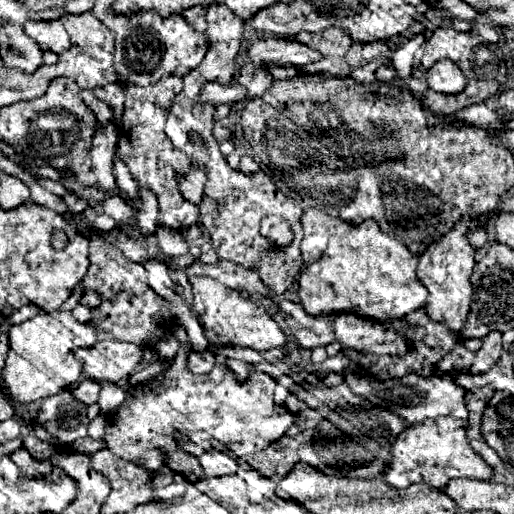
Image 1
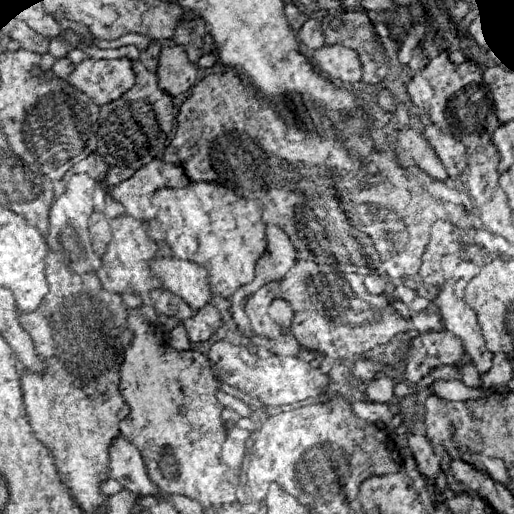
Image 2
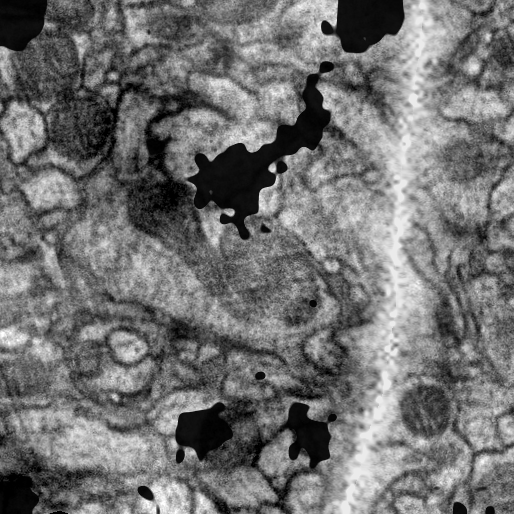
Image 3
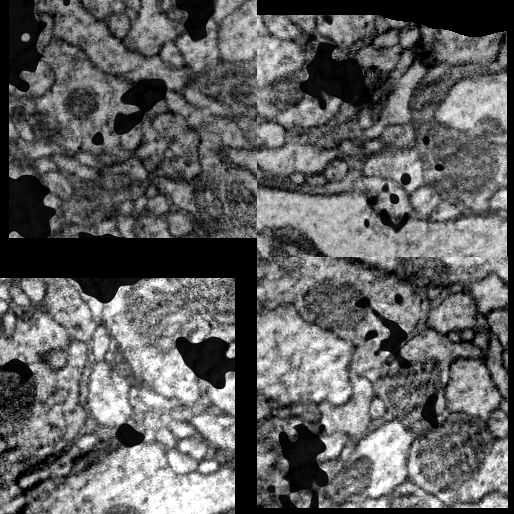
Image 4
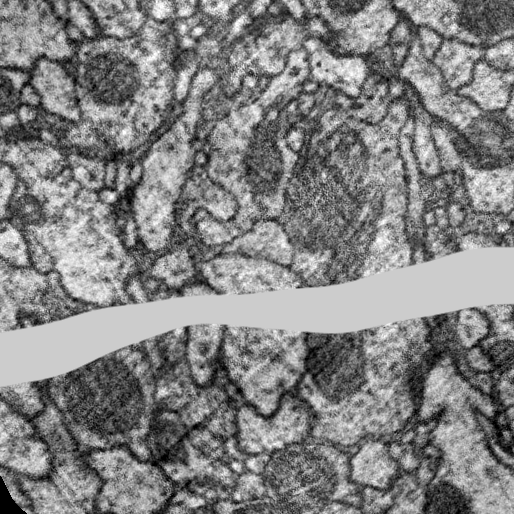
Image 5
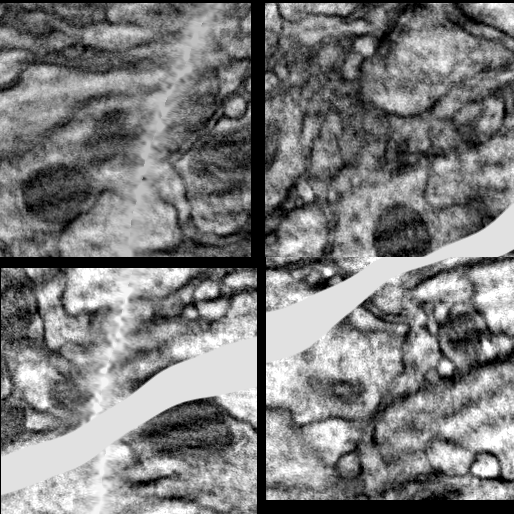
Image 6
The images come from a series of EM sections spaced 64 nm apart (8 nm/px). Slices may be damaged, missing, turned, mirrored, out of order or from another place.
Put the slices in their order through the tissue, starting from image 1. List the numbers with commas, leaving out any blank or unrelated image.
1, 3, 5, 2, 6, 4

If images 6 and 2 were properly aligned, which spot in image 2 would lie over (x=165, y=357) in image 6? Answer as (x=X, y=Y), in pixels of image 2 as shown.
(x=123, y=313)

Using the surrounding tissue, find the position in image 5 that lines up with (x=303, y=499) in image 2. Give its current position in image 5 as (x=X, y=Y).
(x=77, y=78)

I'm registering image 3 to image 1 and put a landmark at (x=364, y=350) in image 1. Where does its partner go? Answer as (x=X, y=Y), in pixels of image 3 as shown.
(x=220, y=75)

